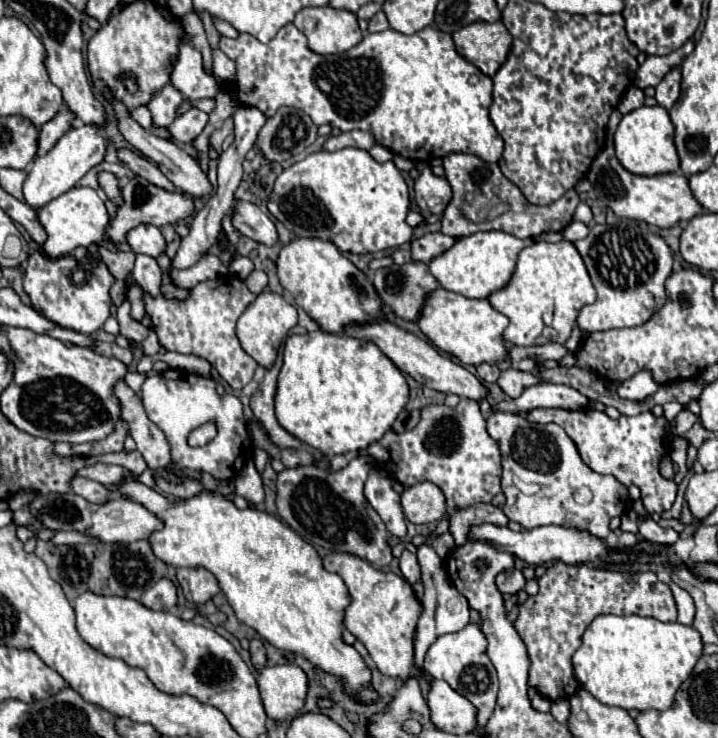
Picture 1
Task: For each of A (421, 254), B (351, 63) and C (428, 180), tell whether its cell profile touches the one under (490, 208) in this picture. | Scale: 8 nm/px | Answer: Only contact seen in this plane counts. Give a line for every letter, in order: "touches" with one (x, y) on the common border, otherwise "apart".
A: touches (446, 235)
B: touches (473, 155)
C: touches (451, 191)

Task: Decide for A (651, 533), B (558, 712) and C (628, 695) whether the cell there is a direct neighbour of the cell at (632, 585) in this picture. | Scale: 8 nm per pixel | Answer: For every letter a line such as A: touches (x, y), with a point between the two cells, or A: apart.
A: apart
B: touches (560, 697)
C: touches (605, 614)

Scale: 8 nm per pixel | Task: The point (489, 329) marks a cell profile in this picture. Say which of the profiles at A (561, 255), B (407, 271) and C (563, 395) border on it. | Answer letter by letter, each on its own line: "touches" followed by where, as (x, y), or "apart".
A: touches (503, 315)
B: touches (423, 301)
C: apart

